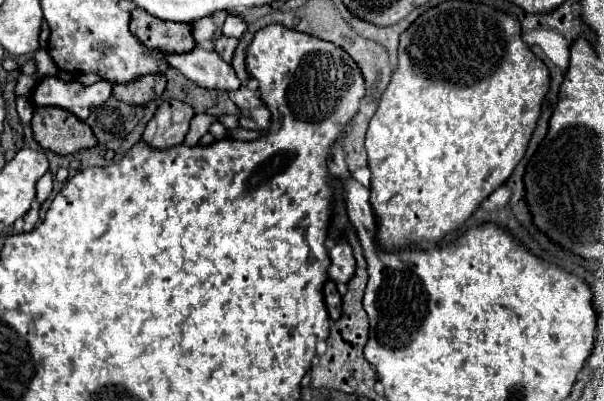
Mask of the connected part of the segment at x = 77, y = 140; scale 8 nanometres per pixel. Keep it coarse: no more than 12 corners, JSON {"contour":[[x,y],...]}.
{"contour":[[34,108],[42,148],[72,154],[96,146],[90,126],[64,108]]}

